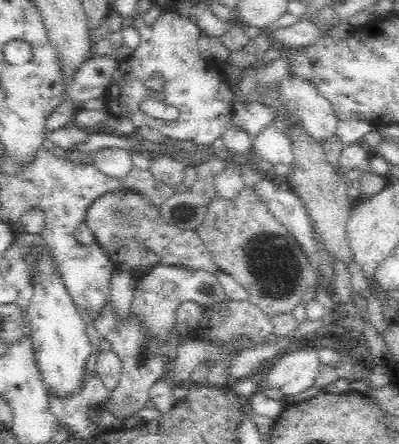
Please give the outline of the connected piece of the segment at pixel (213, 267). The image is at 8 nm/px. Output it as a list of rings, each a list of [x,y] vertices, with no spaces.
[[[117,188],[113,192],[105,192],[97,197],[86,210],[84,223],[91,229],[95,243],[103,249],[105,255],[113,263],[115,270],[128,272],[137,279],[139,284],[143,280],[142,276],[155,267],[173,267],[179,269],[189,269],[190,271],[205,271],[211,275],[219,272],[217,264],[213,260],[209,249],[203,244],[196,231],[191,229],[177,228],[167,224],[160,213],[160,206],[153,205],[146,195],[135,188]]]

